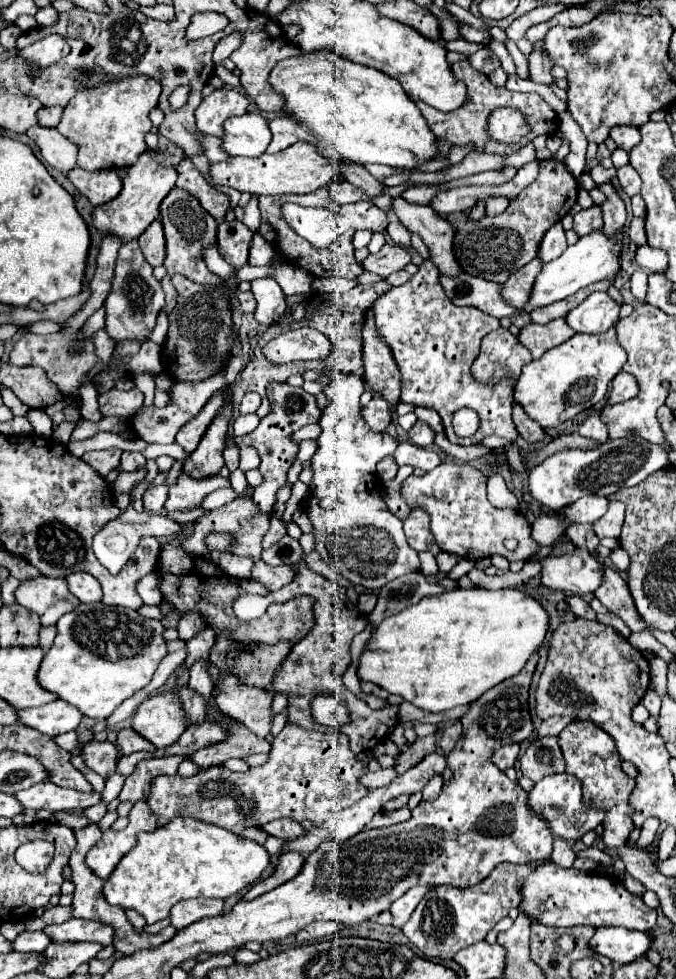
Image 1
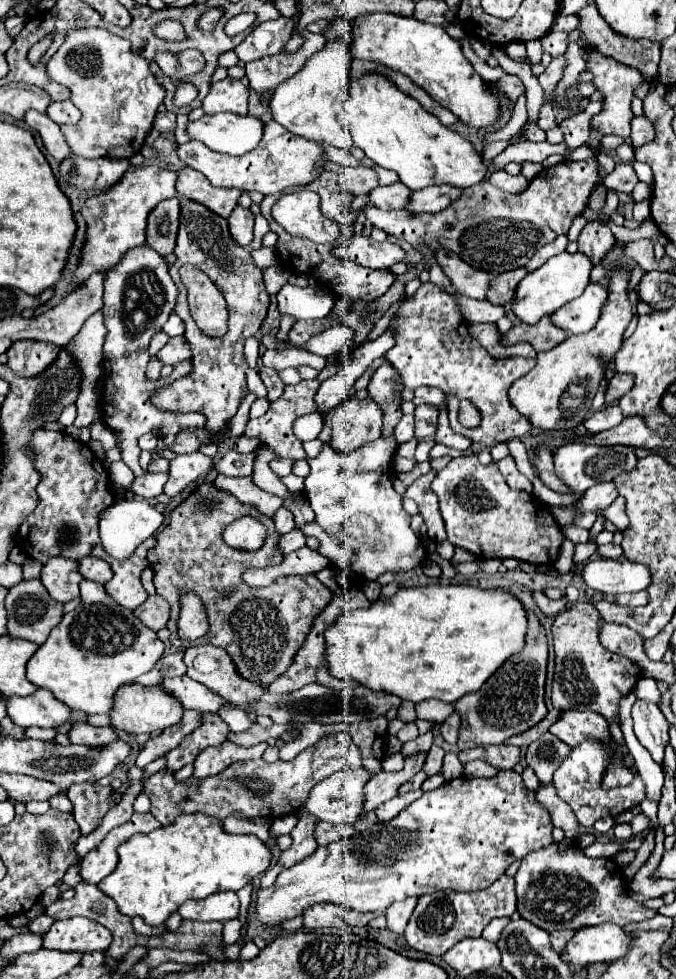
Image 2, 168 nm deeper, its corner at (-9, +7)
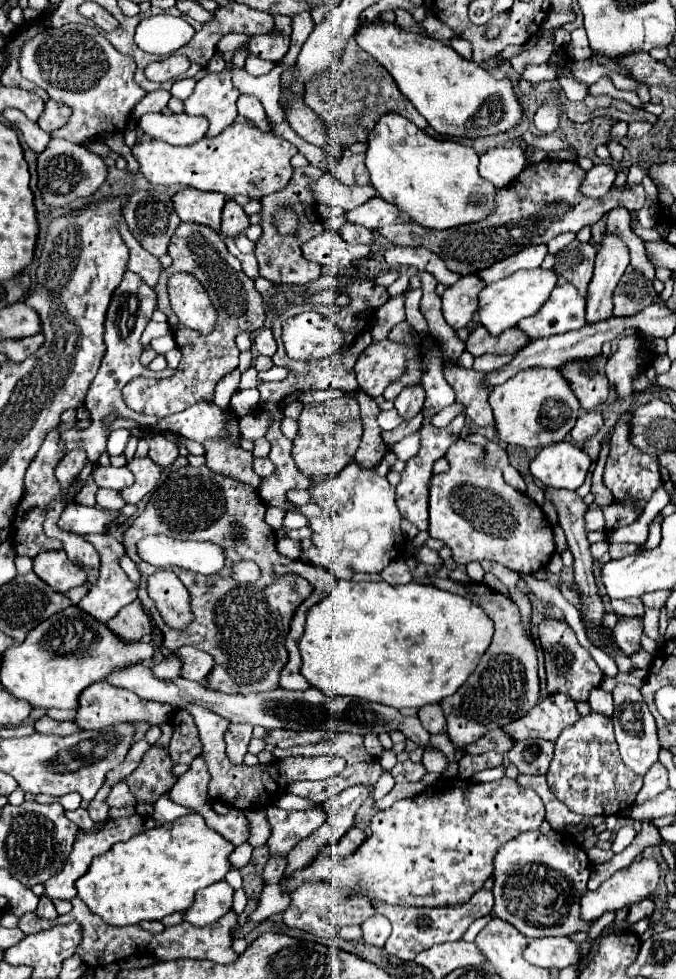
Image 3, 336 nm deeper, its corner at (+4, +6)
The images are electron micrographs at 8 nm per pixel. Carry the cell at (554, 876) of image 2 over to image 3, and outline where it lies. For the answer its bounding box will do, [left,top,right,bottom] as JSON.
[494,830,594,938]

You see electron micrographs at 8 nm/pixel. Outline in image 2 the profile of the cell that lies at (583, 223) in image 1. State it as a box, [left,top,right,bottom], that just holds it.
[577,223,615,265]

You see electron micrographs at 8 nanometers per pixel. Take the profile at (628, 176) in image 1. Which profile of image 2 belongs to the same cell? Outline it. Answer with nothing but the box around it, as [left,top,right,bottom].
[603,163,639,193]

